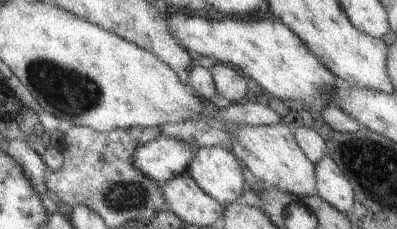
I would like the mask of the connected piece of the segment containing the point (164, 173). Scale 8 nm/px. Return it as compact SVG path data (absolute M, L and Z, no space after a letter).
M161 134L140 145L134 153L134 166L159 184L186 173L196 148L187 140Z

